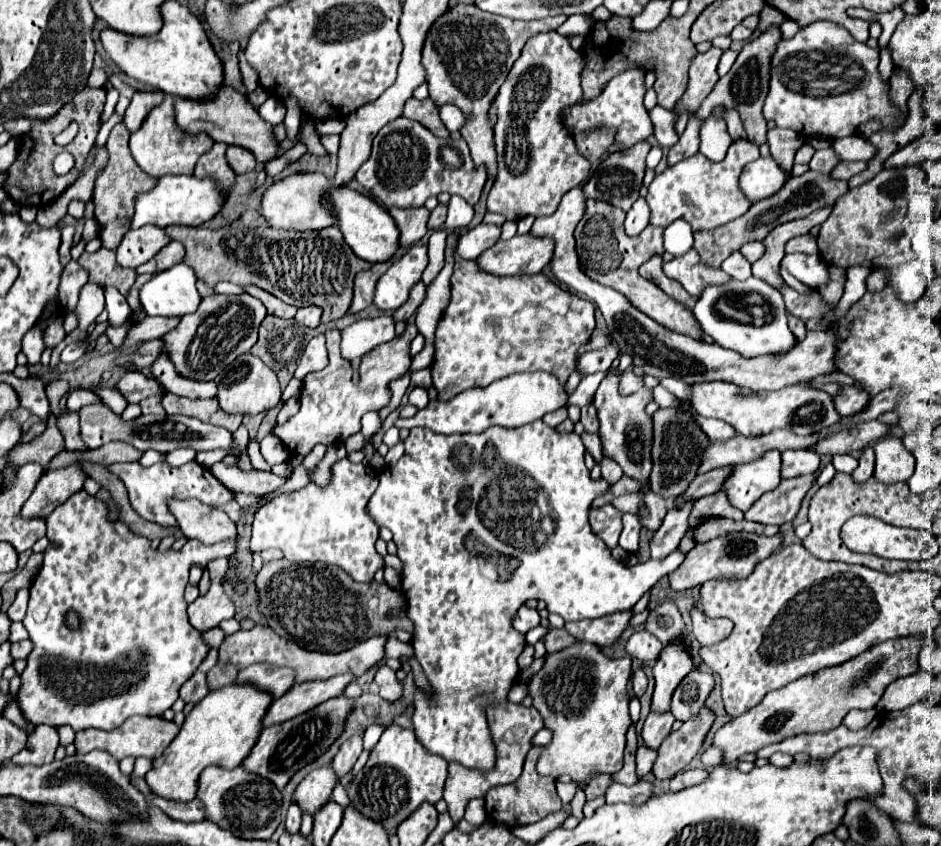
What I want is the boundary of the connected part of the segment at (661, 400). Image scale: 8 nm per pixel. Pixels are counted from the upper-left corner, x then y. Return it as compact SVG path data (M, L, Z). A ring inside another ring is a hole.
M656 385L654 387L654 401L660 405L660 407L670 407L670 405L676 405L676 397L672 393L668 393L664 387Z

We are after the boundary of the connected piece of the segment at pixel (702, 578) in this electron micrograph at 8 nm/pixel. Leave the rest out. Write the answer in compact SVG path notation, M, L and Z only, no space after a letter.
M732 533L720 539L712 539L704 545L696 545L686 553L686 559L682 565L668 575L670 587L674 591L684 591L690 587L698 587L712 579L746 579L748 573L754 571L754 567L770 557L778 547L782 545L782 533L776 533L772 537L756 535L756 533Z

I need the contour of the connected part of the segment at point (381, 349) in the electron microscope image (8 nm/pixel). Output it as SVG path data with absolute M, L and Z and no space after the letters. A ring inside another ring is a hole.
M414 317L408 319L406 331L398 337L394 337L388 343L380 343L376 349L368 351L360 359L360 383L352 383L352 363L340 355L340 331L338 329L328 329L324 333L326 337L326 347L330 353L330 363L316 373L308 373L304 377L304 387L302 387L302 407L300 411L284 425L276 425L274 433L284 441L284 445L296 453L306 457L314 445L324 443L336 443L344 441L350 435L360 431L360 419L368 411L380 411L390 403L392 391L390 391L390 381L404 377L410 371L410 341L416 337L418 329L414 325Z

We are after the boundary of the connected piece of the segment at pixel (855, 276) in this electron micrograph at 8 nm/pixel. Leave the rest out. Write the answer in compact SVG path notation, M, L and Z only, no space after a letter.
M852 267L848 269L848 277L846 277L846 289L844 289L844 295L842 295L842 301L838 301L836 309L826 313L826 325L828 321L836 321L838 317L842 317L864 293L866 293L866 287L864 287L864 279L870 275L872 269L864 269L864 267Z

